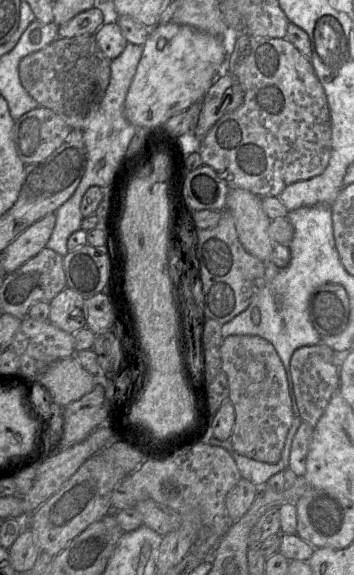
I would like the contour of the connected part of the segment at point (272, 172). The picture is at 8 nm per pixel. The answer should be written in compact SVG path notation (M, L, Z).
M229 29L229 34L225 34L222 40L228 55L224 68L228 70L242 86L244 90L244 102L235 111L221 117L203 138L199 151L202 162L213 168L219 177L226 182L229 189L243 189L259 197L279 197L288 185L320 175L329 163L332 148L332 130L326 93L309 58L304 56L287 38L253 36L248 33L240 33L238 35L238 33L230 31Z

